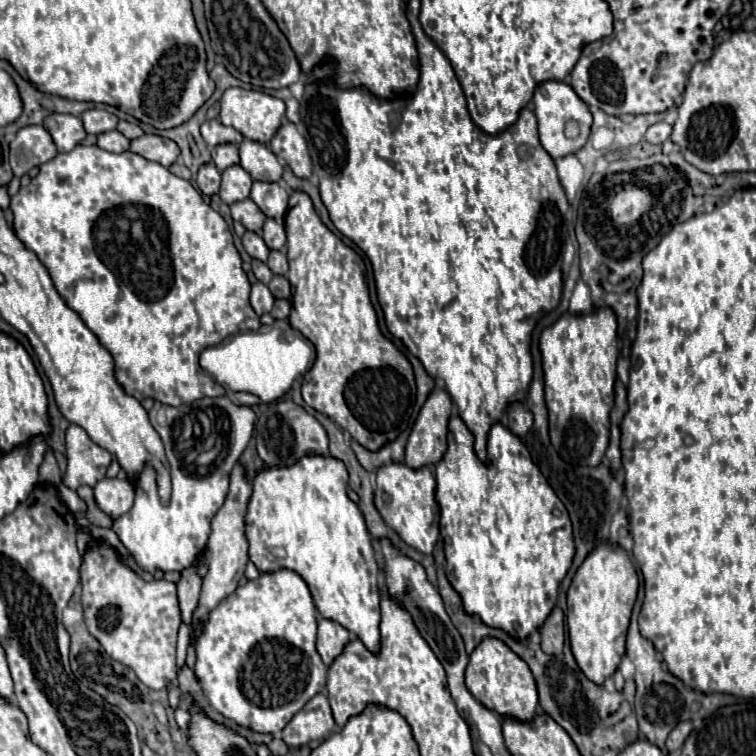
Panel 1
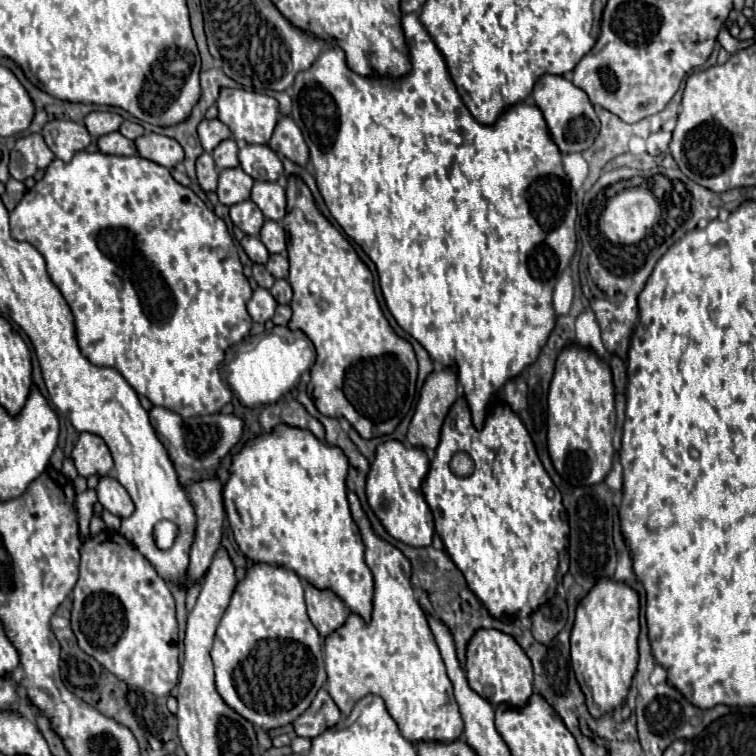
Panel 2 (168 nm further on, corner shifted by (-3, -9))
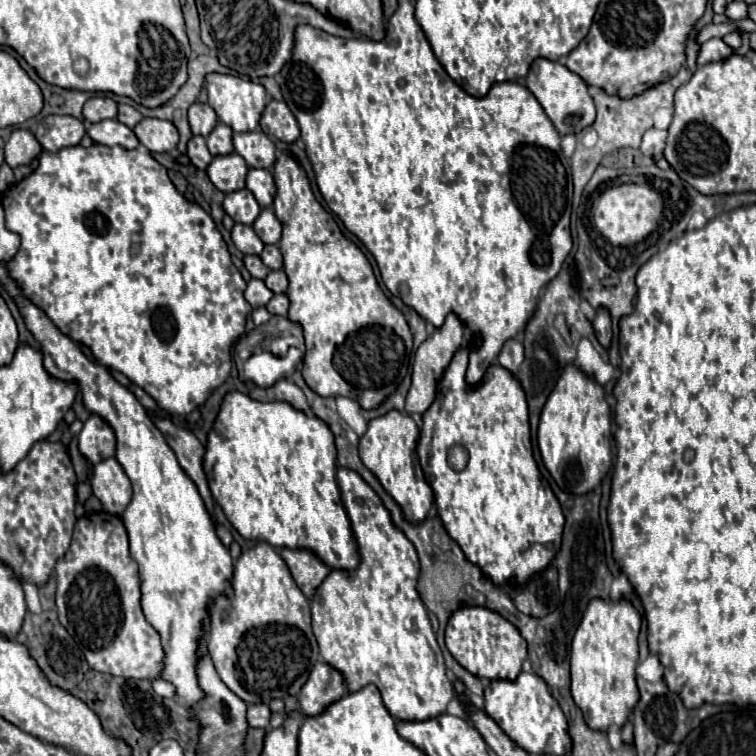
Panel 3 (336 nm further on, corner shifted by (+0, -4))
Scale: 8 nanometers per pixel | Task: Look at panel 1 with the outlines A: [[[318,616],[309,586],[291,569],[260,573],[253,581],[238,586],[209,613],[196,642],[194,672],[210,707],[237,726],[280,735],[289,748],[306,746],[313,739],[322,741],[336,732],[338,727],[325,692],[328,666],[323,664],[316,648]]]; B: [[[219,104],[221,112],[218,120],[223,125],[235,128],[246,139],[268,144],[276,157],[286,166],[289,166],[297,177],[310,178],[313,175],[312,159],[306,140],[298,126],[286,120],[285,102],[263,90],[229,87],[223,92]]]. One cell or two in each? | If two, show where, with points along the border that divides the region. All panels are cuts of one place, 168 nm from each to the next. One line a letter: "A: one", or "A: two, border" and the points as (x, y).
A: two, border (324, 691), (317, 692), (284, 725), (279, 734)
B: two, border (286, 121), (276, 129), (268, 144)

